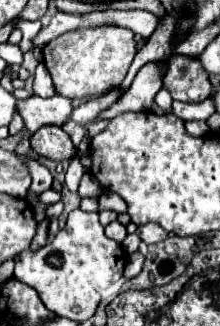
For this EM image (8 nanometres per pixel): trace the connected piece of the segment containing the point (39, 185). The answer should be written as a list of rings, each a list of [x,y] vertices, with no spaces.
[[[22,156],[24,164],[28,166],[30,170],[30,176],[32,176],[32,186],[30,186],[30,192],[34,194],[42,194],[44,190],[48,190],[52,186],[52,174],[46,166],[42,166],[36,158],[28,158],[28,156]]]

